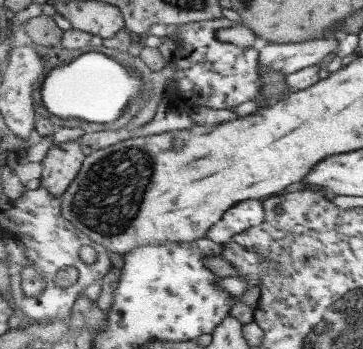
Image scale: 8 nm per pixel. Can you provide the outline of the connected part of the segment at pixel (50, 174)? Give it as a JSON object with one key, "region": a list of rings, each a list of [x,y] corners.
{"region":[[[76,140],[49,148],[44,160],[41,187],[62,198],[82,171],[84,161],[86,154],[82,152],[82,144],[78,144]]]}

